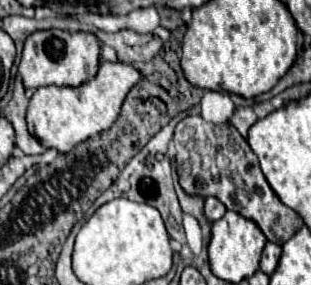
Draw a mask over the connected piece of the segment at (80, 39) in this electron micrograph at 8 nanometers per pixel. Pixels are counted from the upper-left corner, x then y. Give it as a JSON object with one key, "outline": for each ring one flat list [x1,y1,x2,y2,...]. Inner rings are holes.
{"outline":[[43,30,33,32,25,40,25,48,19,62,19,74,23,78,25,88,41,88,41,86,81,86,91,80,99,70,101,44,91,32,65,32,65,30]]}

